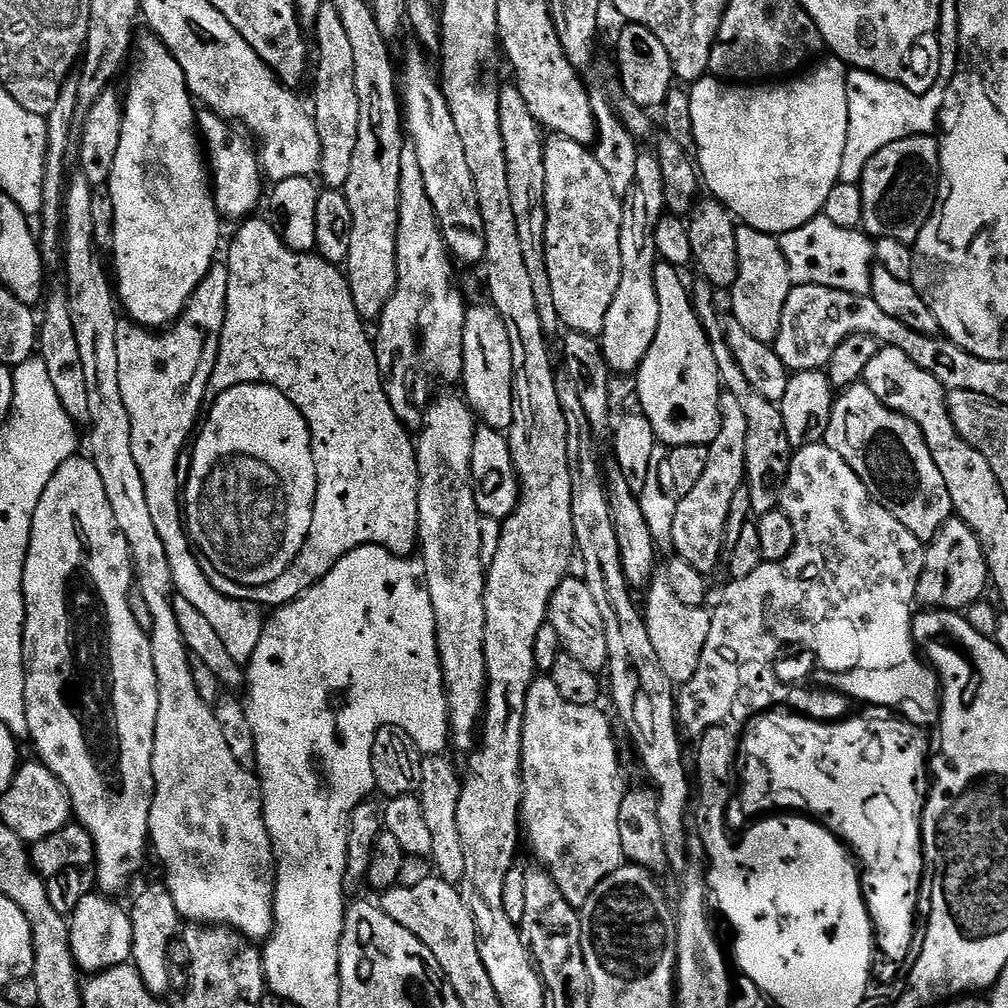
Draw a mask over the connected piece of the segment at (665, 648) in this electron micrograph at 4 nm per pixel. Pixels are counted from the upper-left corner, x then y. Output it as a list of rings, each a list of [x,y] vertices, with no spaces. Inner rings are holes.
[[[664,574],[657,575],[649,583],[646,595],[648,597],[645,598],[644,604],[642,600],[642,617],[649,632],[650,643],[654,646],[654,653],[657,654],[657,662],[673,686],[690,682],[690,678],[694,678],[698,670],[702,650],[706,646],[712,612],[707,607],[691,608],[678,602],[678,598],[674,598],[674,590],[670,590],[667,575]]]

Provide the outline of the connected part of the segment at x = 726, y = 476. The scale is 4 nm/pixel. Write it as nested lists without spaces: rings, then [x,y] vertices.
[[[725,391],[720,398],[720,425],[718,434],[707,445],[708,461],[702,478],[694,485],[694,490],[686,494],[676,505],[674,514],[674,534],[671,551],[681,560],[690,562],[694,570],[711,574],[720,560],[720,551],[725,551],[726,539],[724,527],[730,514],[730,502],[734,490],[738,490],[746,480],[744,463],[746,462],[746,414],[734,394]]]

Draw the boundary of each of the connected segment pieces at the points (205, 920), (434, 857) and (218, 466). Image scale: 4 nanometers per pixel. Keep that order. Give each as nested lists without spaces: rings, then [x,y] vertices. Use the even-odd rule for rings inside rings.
[[[79,170],[73,171],[73,176],[71,173],[71,175],[67,177],[66,187],[64,190],[64,207],[63,207],[64,218],[62,223],[62,256],[64,252],[64,279],[62,279],[62,285],[64,287],[65,294],[68,295],[71,325],[74,326],[75,341],[78,344],[78,358],[80,359],[81,366],[82,366],[83,381],[86,382],[86,408],[84,410],[83,415],[86,417],[86,419],[88,418],[88,452],[89,453],[87,452],[87,455],[90,457],[92,461],[94,470],[98,470],[98,478],[102,478],[102,490],[106,492],[106,498],[108,499],[108,502],[110,504],[110,510],[114,512],[114,522],[116,523],[116,529],[119,530],[121,536],[123,536],[125,542],[127,542],[128,544],[128,554],[132,560],[132,571],[134,573],[134,584],[135,587],[138,589],[138,594],[142,598],[142,602],[146,606],[146,610],[148,611],[148,618],[150,621],[150,639],[148,641],[148,646],[152,651],[152,666],[154,668],[154,674],[156,675],[156,690],[158,692],[158,714],[156,718],[156,729],[154,730],[154,740],[152,742],[152,805],[150,806],[150,810],[148,811],[148,838],[150,841],[150,848],[153,853],[156,851],[156,856],[158,859],[160,859],[161,866],[164,867],[164,876],[162,876],[162,883],[164,883],[164,885],[168,887],[168,893],[170,894],[170,898],[174,900],[174,906],[178,910],[178,914],[180,915],[180,917],[182,917],[185,921],[194,924],[207,924],[209,926],[227,926],[233,928],[233,930],[235,930],[236,932],[241,932],[243,936],[247,938],[247,940],[253,942],[264,942],[267,941],[269,937],[271,937],[272,925],[274,923],[272,919],[272,889],[274,887],[274,884],[273,881],[270,879],[270,869],[273,867],[274,861],[272,859],[272,844],[269,843],[268,841],[268,831],[264,826],[264,816],[262,813],[262,801],[260,798],[260,785],[258,783],[257,777],[253,775],[253,773],[249,771],[249,769],[245,767],[245,765],[238,763],[237,760],[234,758],[234,756],[230,754],[230,748],[226,746],[226,738],[222,738],[222,726],[218,726],[218,722],[216,721],[215,711],[213,711],[213,709],[210,707],[209,701],[205,699],[205,697],[201,695],[198,690],[195,689],[195,686],[193,684],[193,678],[192,678],[192,667],[190,665],[190,653],[186,645],[184,645],[182,632],[178,630],[178,620],[172,610],[172,600],[170,599],[170,595],[168,596],[168,591],[171,593],[174,588],[172,582],[172,575],[170,574],[170,564],[168,562],[168,559],[165,556],[165,550],[164,547],[162,546],[162,540],[158,538],[158,532],[154,530],[154,522],[150,518],[149,507],[146,506],[144,487],[142,486],[142,476],[138,474],[138,468],[136,466],[136,463],[134,462],[134,456],[132,454],[132,451],[130,450],[128,415],[126,414],[126,408],[124,406],[124,403],[122,402],[122,392],[118,390],[118,356],[116,354],[116,329],[118,327],[118,319],[116,320],[116,308],[118,312],[118,304],[117,301],[114,299],[113,281],[110,279],[109,273],[108,276],[106,273],[104,273],[104,268],[102,265],[100,265],[99,258],[96,257],[96,247],[98,247],[98,244],[96,241],[96,227],[94,226],[94,210],[92,209],[93,191],[94,191],[94,186],[92,185],[92,183],[89,182],[88,179],[84,177],[84,175],[81,174]]]
[[[447,755],[424,756],[418,764],[418,799],[422,806],[422,818],[426,822],[426,830],[430,834],[431,867],[435,875],[447,884],[459,885],[462,878],[464,855],[462,840],[458,834],[458,802],[462,782],[456,778],[456,768],[447,760]],[[420,788],[420,792],[419,792]]]
[[[236,380],[236,386],[217,391],[215,396],[216,401],[207,405],[206,415],[190,444],[192,461],[188,464],[188,480],[186,476],[182,484],[182,519],[188,533],[188,542],[196,553],[202,574],[205,575],[208,568],[212,568],[212,572],[220,576],[220,584],[216,584],[216,580],[208,580],[214,590],[220,592],[223,588],[228,588],[228,584],[232,584],[232,588],[244,588],[244,592],[260,592],[260,588],[272,588],[272,584],[276,584],[280,576],[288,576],[288,572],[292,572],[292,564],[296,564],[296,560],[304,556],[304,548],[308,548],[308,540],[312,540],[312,524],[316,524],[316,500],[320,500],[316,436],[312,436],[312,424],[308,424],[304,408],[300,408],[300,404],[296,404],[296,400],[292,400],[292,396],[288,396],[288,392],[280,388],[280,384],[272,384],[272,380]]]

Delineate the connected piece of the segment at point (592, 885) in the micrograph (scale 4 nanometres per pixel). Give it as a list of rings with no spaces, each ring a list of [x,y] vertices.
[[[550,678],[533,680],[526,694],[520,778],[524,782],[524,797],[520,799],[520,818],[526,844],[541,860],[543,871],[552,876],[564,897],[577,906],[624,860],[618,836],[618,814],[626,791],[620,777],[620,756],[612,737],[612,724],[596,706],[574,706],[558,694],[558,686]]]

